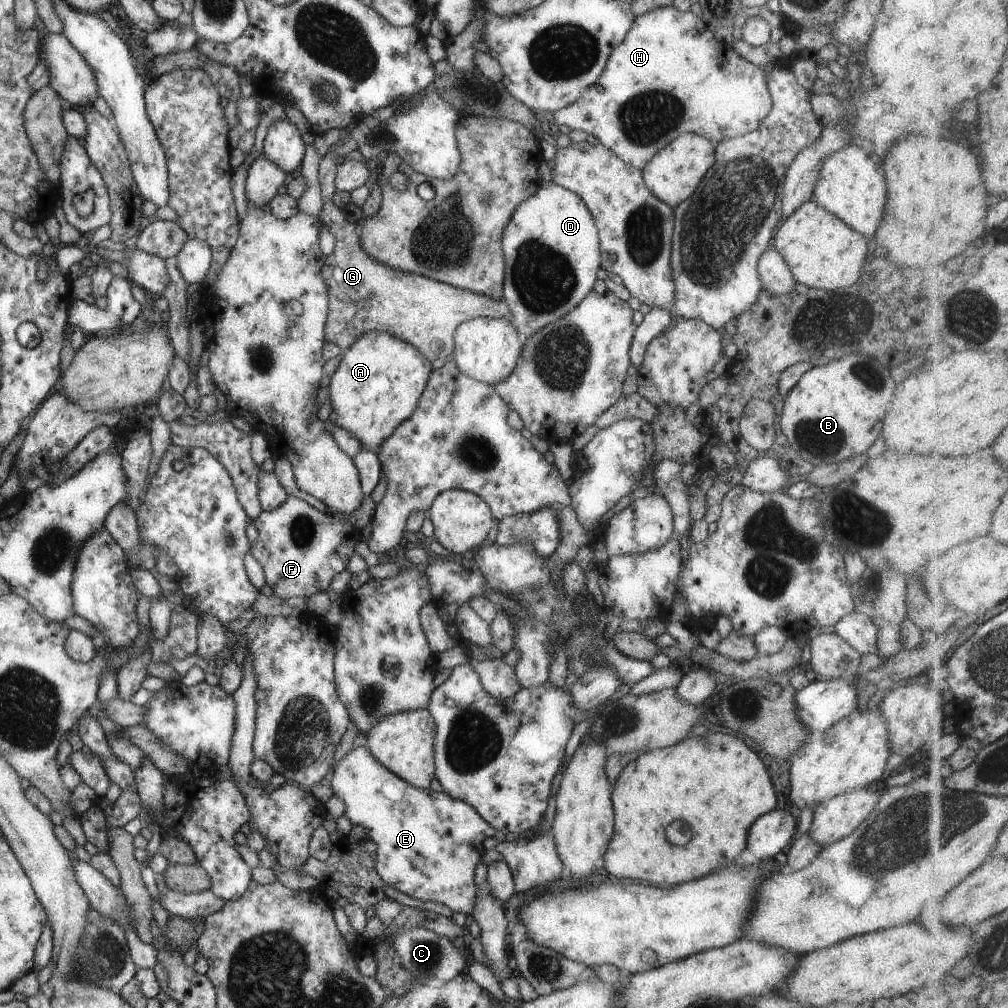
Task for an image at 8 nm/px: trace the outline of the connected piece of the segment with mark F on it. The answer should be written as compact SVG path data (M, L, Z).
M288 497L283 504L270 511L263 511L251 520L257 529L257 540L250 543L249 552L260 564L264 582L271 588L272 596L291 598L309 597L319 591L327 591L333 576L346 568L349 557L354 553L353 545L362 534L348 531L345 519L340 515L319 512L297 497Z

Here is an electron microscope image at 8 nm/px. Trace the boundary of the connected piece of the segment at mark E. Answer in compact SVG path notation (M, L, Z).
M358 742L340 759L332 770L331 784L329 784L329 786L332 790L332 794L344 804L343 814L350 820L351 826L358 826L361 828L361 830L365 832L364 838L367 838L374 843L374 852L376 854L374 870L385 884L389 884L389 886L392 886L395 890L399 890L399 892L403 892L403 894L407 894L407 896L411 896L411 898L433 900L433 902L445 904L452 912L464 912L466 916L470 914L474 907L476 897L476 886L473 878L474 868L480 861L483 852L485 852L481 842L483 842L483 839L486 836L493 834L495 831L493 827L490 827L489 824L475 812L473 807L470 807L466 802L451 798L443 792L432 791L428 788L421 790L411 786L408 782L402 781L401 778L395 776L392 772L389 772L389 770L387 770L377 759L374 759L373 755L363 743Z

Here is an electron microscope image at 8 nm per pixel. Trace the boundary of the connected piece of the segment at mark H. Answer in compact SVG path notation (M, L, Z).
M674 4L665 5L634 17L597 80L583 88L577 100L550 114L549 119L571 131L592 134L623 162L642 169L660 148L679 135L696 134L717 144L757 128L772 105L765 77L761 68L741 58L733 48L717 42L701 18Z

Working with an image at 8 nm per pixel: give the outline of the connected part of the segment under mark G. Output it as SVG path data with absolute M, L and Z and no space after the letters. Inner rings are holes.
M342 136L329 147L331 154L321 156L317 180L320 186L322 207L318 218L334 236L333 250L324 257L320 277L324 280L328 313L324 324L325 340L335 343L343 351L360 334L381 331L412 344L427 360L451 357L454 347L454 330L463 321L475 317L505 319L510 322L510 310L501 296L493 300L488 296L461 290L450 284L441 284L427 277L392 269L373 260L359 244L360 229L357 223L344 219L342 211L332 201L335 192L335 159L356 149L355 142Z

